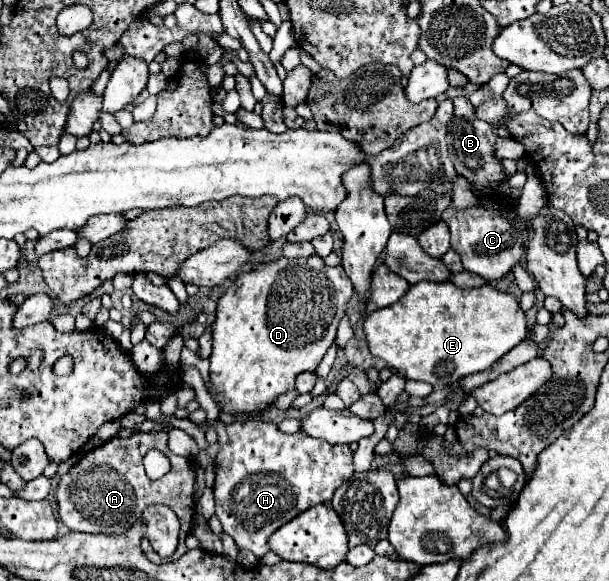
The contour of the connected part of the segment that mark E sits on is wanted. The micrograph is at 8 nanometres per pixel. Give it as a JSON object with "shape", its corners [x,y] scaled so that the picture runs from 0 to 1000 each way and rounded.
{"shape":[[[690,484],[677,491],[654,522],[608,539],[598,552],[598,573],[611,611],[634,621],[634,628],[660,649],[700,656],[706,663],[742,663],[772,642],[798,639],[801,632],[808,632],[824,611],[860,587],[860,580],[867,577],[867,559],[851,515],[837,504],[818,501],[808,491],[755,497],[739,484]]]}

